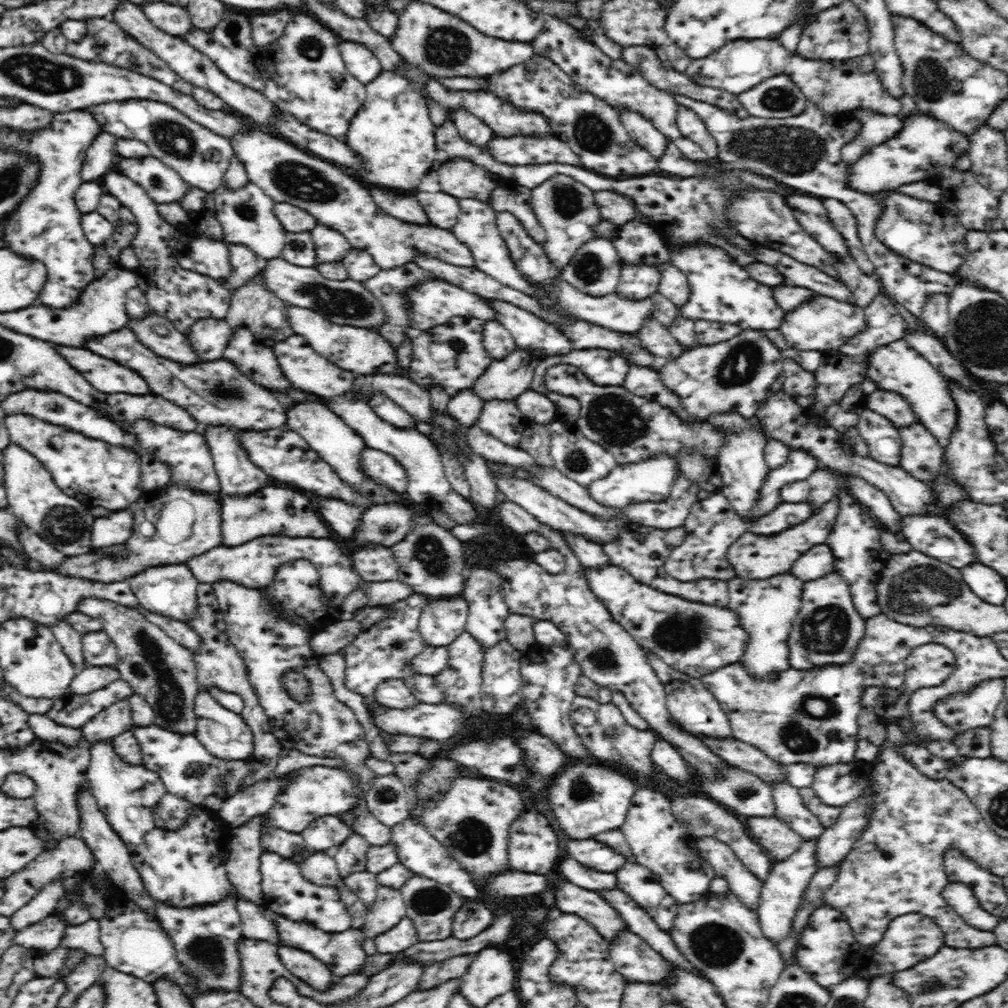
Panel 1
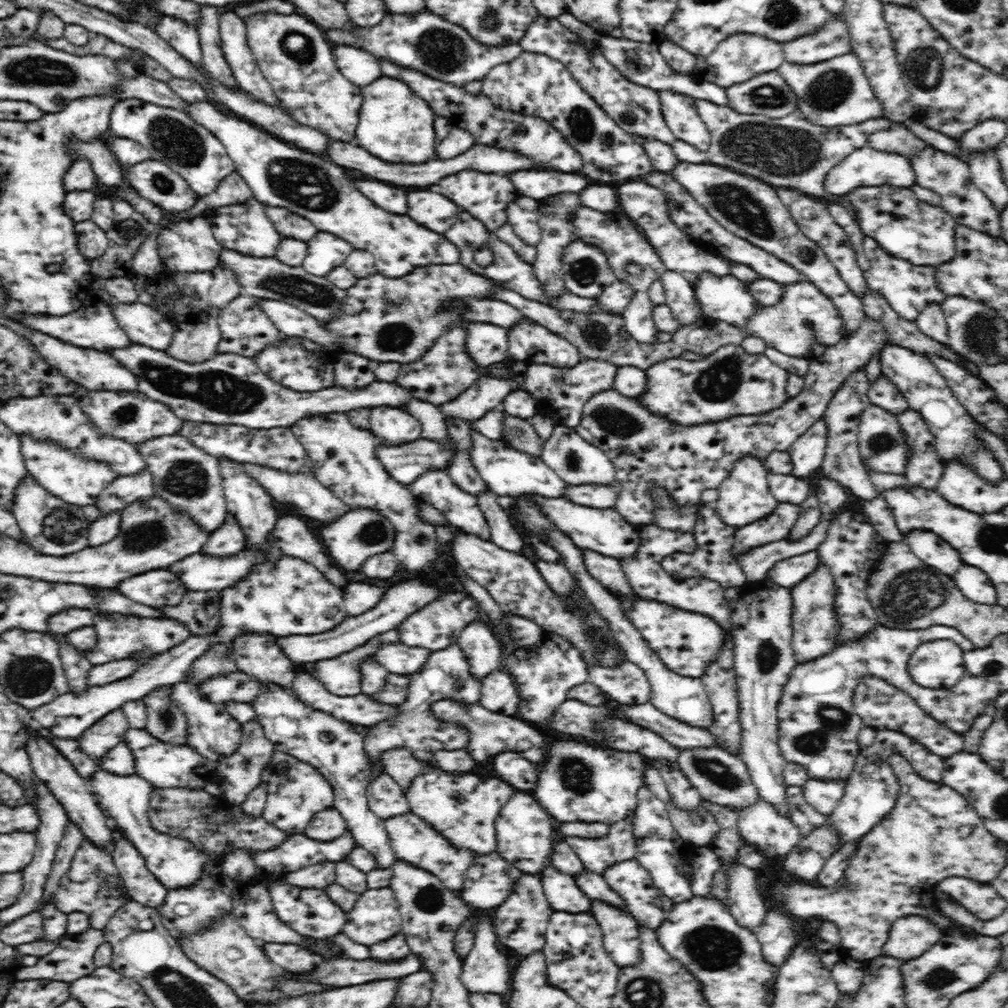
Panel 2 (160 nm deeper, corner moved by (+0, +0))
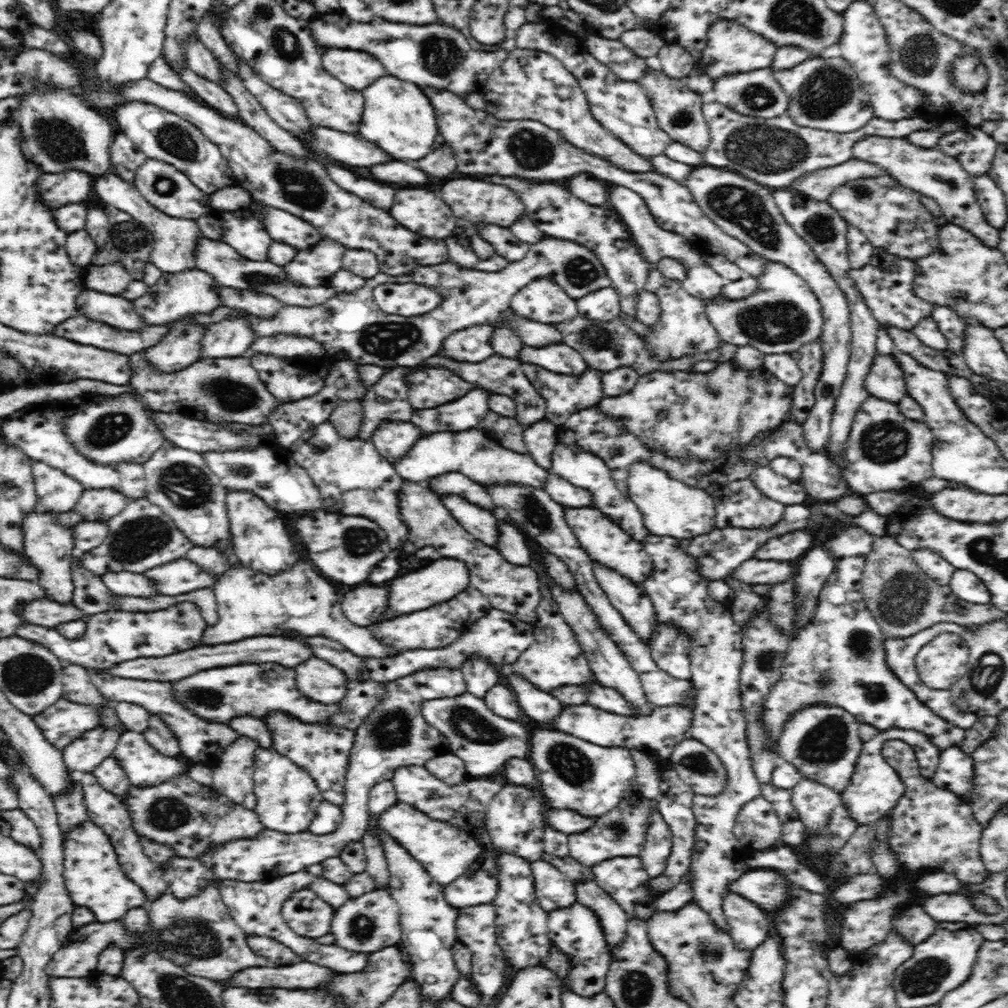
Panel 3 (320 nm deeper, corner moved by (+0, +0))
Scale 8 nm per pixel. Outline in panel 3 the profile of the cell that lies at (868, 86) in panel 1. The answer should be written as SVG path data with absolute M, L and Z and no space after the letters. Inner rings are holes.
M812 57L795 67L775 70L775 79L789 98L786 114L801 127L844 134L860 130L874 118L868 93L854 69L842 57Z

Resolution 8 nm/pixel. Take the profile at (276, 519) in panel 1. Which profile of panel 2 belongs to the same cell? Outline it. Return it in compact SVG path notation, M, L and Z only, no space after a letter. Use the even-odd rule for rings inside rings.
M232 514L226 516L226 522L209 534L201 552L210 556L232 556L246 548L246 535Z

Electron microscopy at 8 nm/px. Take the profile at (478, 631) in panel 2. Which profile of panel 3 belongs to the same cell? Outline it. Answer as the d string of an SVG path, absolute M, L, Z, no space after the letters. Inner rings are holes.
M472 654L461 668L465 678L467 691L474 696L484 699L484 694L494 684L501 682L502 669L491 662Z

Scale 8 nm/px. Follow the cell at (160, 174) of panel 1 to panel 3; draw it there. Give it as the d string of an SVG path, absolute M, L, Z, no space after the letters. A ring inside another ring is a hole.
M147 159L136 169L135 187L140 194L154 207L164 214L174 218L198 220L208 214L212 208L207 202L207 196L192 181L177 168L160 160Z

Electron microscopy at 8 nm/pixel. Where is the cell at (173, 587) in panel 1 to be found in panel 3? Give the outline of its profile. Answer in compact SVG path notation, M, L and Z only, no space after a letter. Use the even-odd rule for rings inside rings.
M111 572L102 575L102 582L118 596L153 597L158 595L152 582L135 572Z

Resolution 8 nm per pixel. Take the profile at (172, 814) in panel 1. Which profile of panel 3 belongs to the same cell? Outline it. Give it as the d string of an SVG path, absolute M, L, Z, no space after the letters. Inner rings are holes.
M189 774L175 776L156 786L130 785L124 795L127 800L125 806L137 836L168 846L181 858L200 858L200 855L216 846L256 837L265 829L254 810L244 808L242 803L235 803L212 786L196 782Z

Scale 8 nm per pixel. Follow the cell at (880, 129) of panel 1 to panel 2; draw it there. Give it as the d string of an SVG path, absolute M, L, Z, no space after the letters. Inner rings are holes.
M898 122L892 130L880 130L868 135L870 148L882 150L882 152L896 152L914 164L915 184L929 188L940 195L940 207L949 212L957 224L970 227L978 232L988 233L990 236L999 237L1001 234L1001 222L999 212L993 207L992 201L982 192L971 179L971 173L964 159L958 159L952 154L944 154L934 150L932 146L924 146L922 140L918 140L913 132L908 132L902 123Z

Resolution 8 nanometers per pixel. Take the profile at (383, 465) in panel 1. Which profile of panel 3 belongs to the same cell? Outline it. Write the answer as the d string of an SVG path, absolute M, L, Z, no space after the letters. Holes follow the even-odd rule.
M478 429L463 432L439 431L426 435L396 460L396 472L406 480L427 483L446 472L459 472L484 486L524 486L541 488L549 471L537 464L529 454L518 453L504 448L496 438Z

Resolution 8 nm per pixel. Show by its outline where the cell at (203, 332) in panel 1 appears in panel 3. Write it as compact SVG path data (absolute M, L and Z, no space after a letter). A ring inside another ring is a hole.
M189 317L168 322L170 332L144 352L146 360L162 372L178 372L201 360L201 340L206 327L189 322Z

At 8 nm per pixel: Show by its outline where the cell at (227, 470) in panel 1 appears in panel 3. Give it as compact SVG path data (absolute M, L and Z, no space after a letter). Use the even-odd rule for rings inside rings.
M228 491L226 496L230 543L241 565L274 576L290 570L298 562L292 534L286 522L278 518L278 511L268 507L264 500L248 491Z

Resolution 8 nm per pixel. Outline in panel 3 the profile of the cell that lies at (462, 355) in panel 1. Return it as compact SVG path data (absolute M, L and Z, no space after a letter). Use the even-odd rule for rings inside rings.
M426 368L407 375L408 400L414 408L432 408L458 400L473 387L456 378L450 370Z

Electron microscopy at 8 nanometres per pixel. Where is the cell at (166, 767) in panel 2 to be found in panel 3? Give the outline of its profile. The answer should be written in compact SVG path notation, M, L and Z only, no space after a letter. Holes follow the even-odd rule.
M124 731L111 754L124 769L132 785L149 787L178 775L186 775L192 762L178 756L160 754L142 732Z

